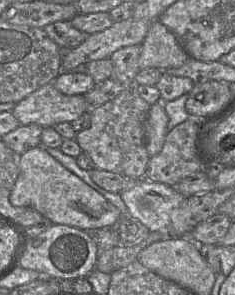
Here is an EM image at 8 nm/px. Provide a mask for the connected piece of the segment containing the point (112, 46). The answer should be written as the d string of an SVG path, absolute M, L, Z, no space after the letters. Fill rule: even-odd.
M128 19L100 32L88 35L84 42L72 49L61 48L61 72L71 72L79 65L107 59L120 48L141 45L150 21Z

